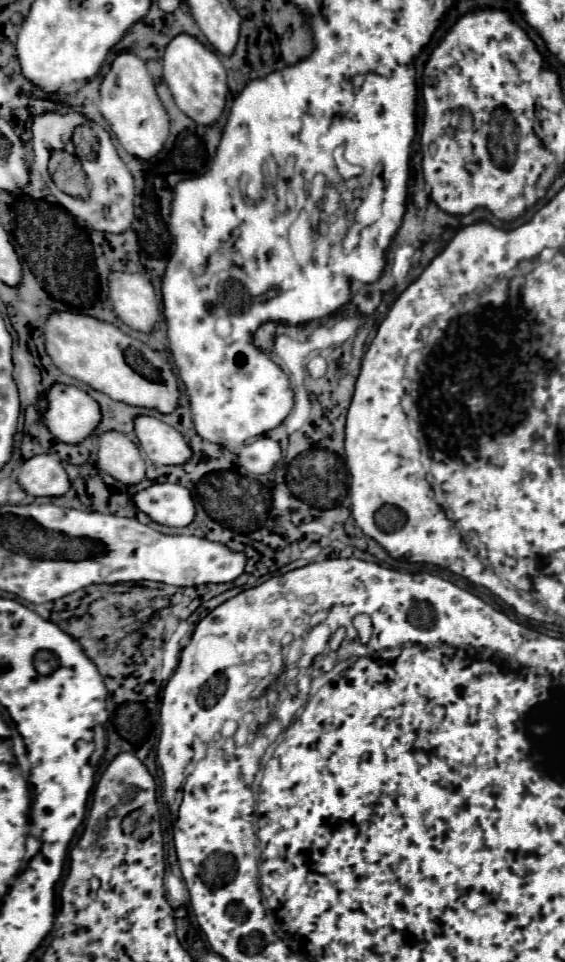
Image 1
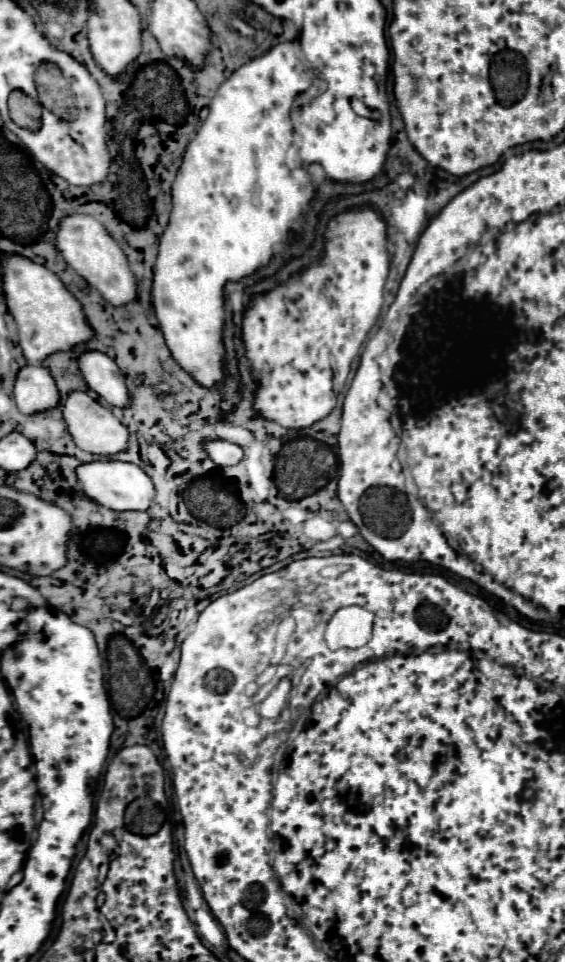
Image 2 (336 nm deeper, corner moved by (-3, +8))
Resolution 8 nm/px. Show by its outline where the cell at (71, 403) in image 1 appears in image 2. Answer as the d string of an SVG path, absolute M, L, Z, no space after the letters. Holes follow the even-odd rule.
M26 365L16 375L14 399L22 413L42 413L58 407L60 389L46 367Z

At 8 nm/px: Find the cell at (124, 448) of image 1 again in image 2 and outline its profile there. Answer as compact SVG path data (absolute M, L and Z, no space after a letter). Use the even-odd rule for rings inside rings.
M74 391L70 393L70 397L64 403L64 421L68 425L68 433L74 437L74 443L90 453L96 455L114 455L120 451L126 451L128 447L128 439L130 433L126 429L126 425L122 425L110 409L106 409L104 405L100 405L96 399L88 397L86 393Z

